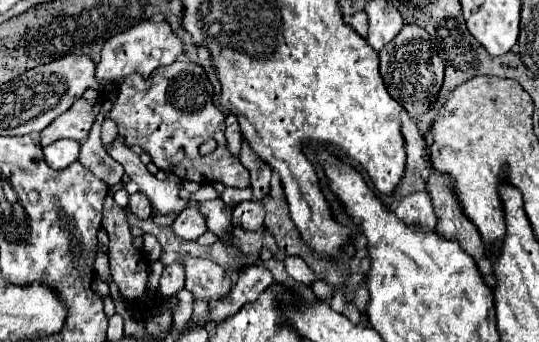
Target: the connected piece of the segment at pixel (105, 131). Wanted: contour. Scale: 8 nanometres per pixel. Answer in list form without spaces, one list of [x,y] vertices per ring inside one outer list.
[[[105,118],[102,124],[101,140],[105,148],[112,145],[118,134],[116,124],[109,118]]]

